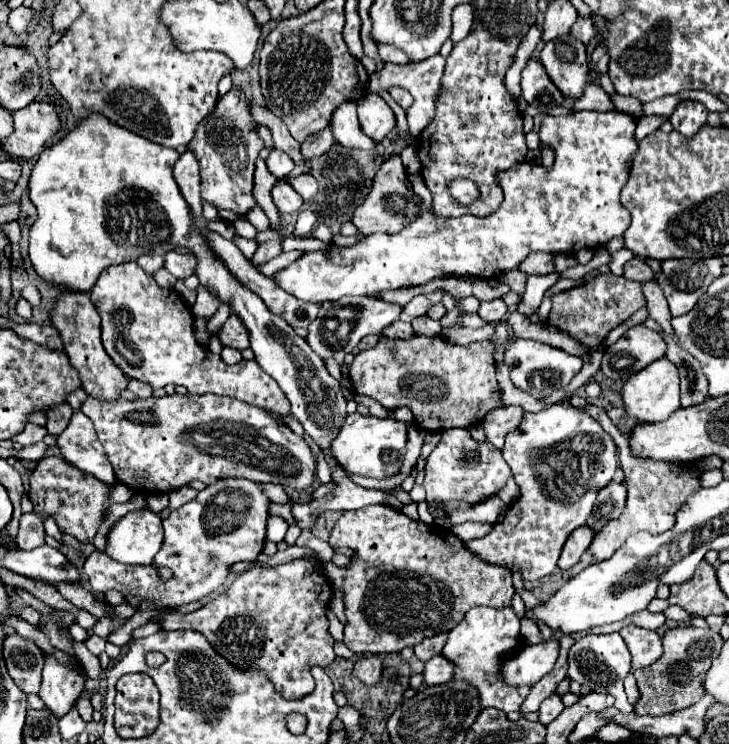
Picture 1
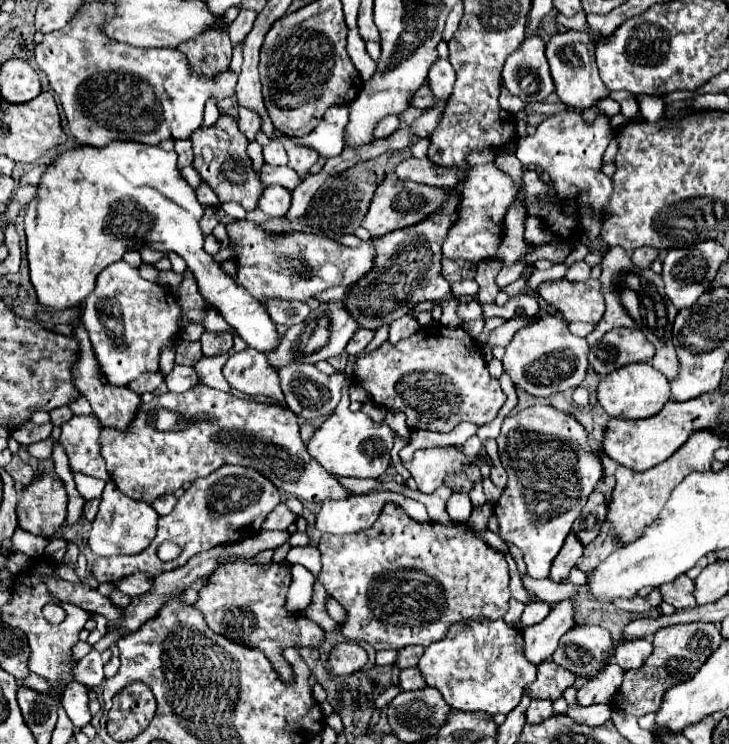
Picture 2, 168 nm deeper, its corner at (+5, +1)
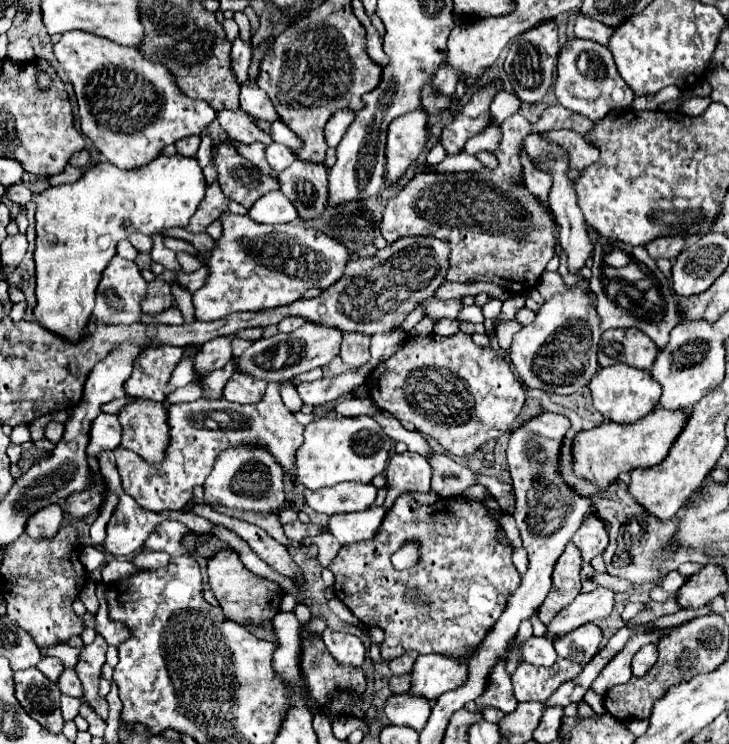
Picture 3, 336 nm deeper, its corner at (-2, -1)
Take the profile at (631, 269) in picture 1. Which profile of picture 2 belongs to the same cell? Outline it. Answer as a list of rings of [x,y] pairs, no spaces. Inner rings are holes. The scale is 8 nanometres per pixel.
[[[641,248],[641,250],[635,250],[633,256],[631,256],[631,262],[637,266],[637,268],[649,268],[651,262],[659,256],[657,250],[653,248]]]

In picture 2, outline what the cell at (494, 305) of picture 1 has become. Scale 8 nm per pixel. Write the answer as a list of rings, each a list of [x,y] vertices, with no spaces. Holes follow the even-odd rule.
[[[473,298],[471,302],[465,302],[459,306],[457,310],[459,318],[463,318],[463,322],[467,320],[477,320],[477,318],[483,318],[483,308],[481,308],[481,302],[477,298]]]

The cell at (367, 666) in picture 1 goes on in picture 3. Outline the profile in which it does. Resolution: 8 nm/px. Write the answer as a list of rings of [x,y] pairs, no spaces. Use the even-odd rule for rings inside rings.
[[[326,628],[324,634],[324,644],[330,650],[330,654],[342,662],[342,664],[352,664],[352,666],[362,666],[364,658],[366,658],[366,648],[362,644],[362,640],[354,634],[346,634],[346,632],[336,632]]]

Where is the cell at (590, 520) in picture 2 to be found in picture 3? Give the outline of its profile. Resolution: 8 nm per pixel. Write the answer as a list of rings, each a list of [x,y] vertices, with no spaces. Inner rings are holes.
[[[590,514],[572,536],[572,542],[582,552],[584,562],[590,562],[594,556],[602,554],[608,546],[608,530],[604,520],[600,520],[596,514]]]

